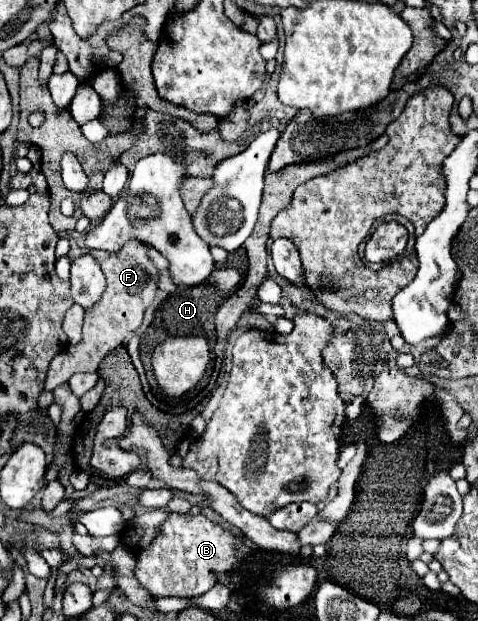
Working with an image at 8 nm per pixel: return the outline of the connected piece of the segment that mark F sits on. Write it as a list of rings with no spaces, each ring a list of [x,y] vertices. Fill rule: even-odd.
[[[136,239],[124,243],[124,247],[118,253],[90,249],[90,255],[94,255],[98,265],[102,267],[106,281],[108,281],[108,287],[106,287],[104,295],[100,297],[100,301],[86,311],[84,327],[82,327],[82,341],[78,345],[67,346],[66,351],[62,351],[58,357],[52,359],[50,369],[48,369],[48,377],[44,383],[46,391],[54,391],[58,385],[66,383],[78,371],[96,371],[98,363],[110,351],[124,345],[126,337],[142,325],[144,309],[152,303],[154,291],[158,289],[156,287],[158,269],[148,259],[142,243],[138,243]]]

